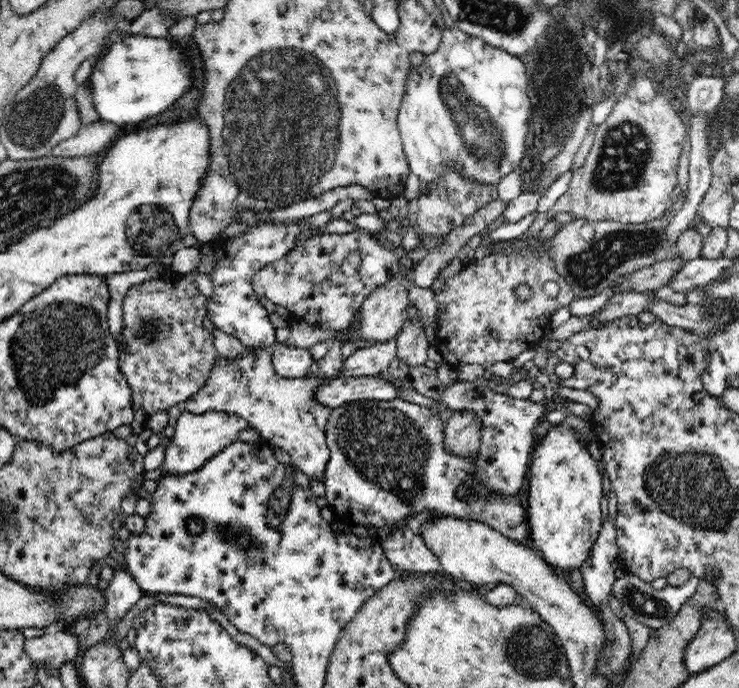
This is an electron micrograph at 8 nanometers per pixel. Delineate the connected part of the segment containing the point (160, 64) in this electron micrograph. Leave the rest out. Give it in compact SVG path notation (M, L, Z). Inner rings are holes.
M133 35L124 36L123 41L116 41L104 52L103 57L93 62L92 74L87 85L95 109L99 111L101 120L117 124L123 128L126 124L136 124L146 118L155 118L166 112L192 84L192 70L194 70L194 56L186 54L178 39L169 37L150 37Z

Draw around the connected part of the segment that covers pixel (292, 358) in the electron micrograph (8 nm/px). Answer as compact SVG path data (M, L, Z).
M275 343L271 349L274 371L278 376L300 378L308 375L308 370L315 359L305 348L293 347L286 343Z

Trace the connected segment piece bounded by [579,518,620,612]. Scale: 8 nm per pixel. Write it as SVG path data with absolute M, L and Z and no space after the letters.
M606 518L596 542L579 568L586 596L590 598L589 602L592 602L591 606L596 612L599 612L604 604L609 604L608 594L616 582L616 568L620 566L619 563L616 527Z

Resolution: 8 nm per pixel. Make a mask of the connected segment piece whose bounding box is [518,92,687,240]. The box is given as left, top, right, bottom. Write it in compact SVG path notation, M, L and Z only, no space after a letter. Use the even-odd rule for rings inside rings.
M658 92L648 103L642 103L633 93L620 95L608 117L597 126L592 147L584 164L573 172L568 191L558 198L550 210L537 214L534 223L518 237L519 240L537 236L552 216L562 212L578 219L596 222L610 220L622 224L644 224L662 217L672 204L670 194L678 186L678 160L687 133L687 120L677 108L674 98L666 93Z

